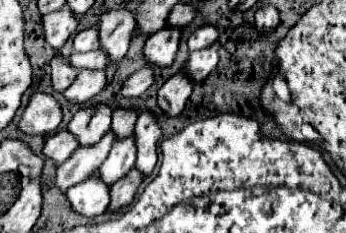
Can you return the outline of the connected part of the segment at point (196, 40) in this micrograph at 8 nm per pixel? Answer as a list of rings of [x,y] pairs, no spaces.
[[[202,26],[198,30],[194,30],[188,38],[188,50],[194,52],[194,50],[204,50],[204,48],[210,48],[214,42],[218,40],[218,32],[214,26]]]

